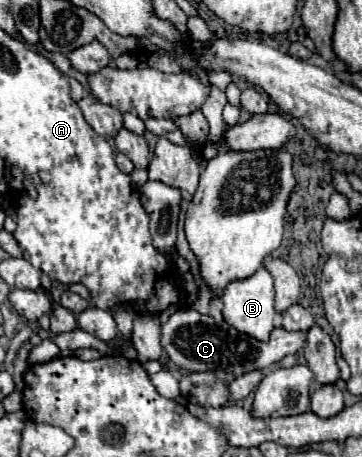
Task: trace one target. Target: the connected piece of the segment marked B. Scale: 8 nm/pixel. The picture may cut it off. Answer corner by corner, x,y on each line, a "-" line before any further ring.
262,267
258,269
252,277
244,279
244,281
236,281
230,283
224,291
222,297
224,309
222,315
226,319
226,323
230,323
230,327
242,331
244,335
250,335
258,341
266,341
274,329
274,285
272,285
272,277
270,273

